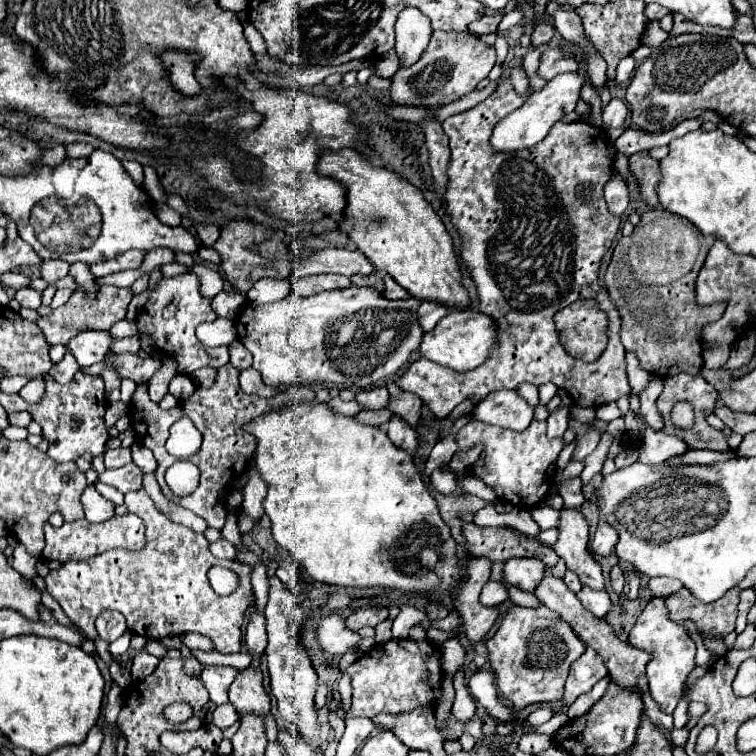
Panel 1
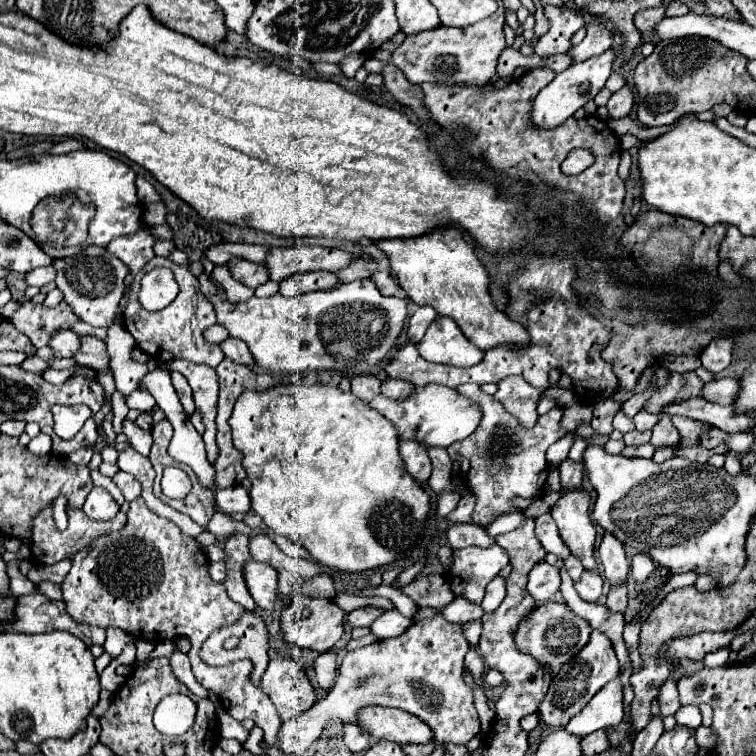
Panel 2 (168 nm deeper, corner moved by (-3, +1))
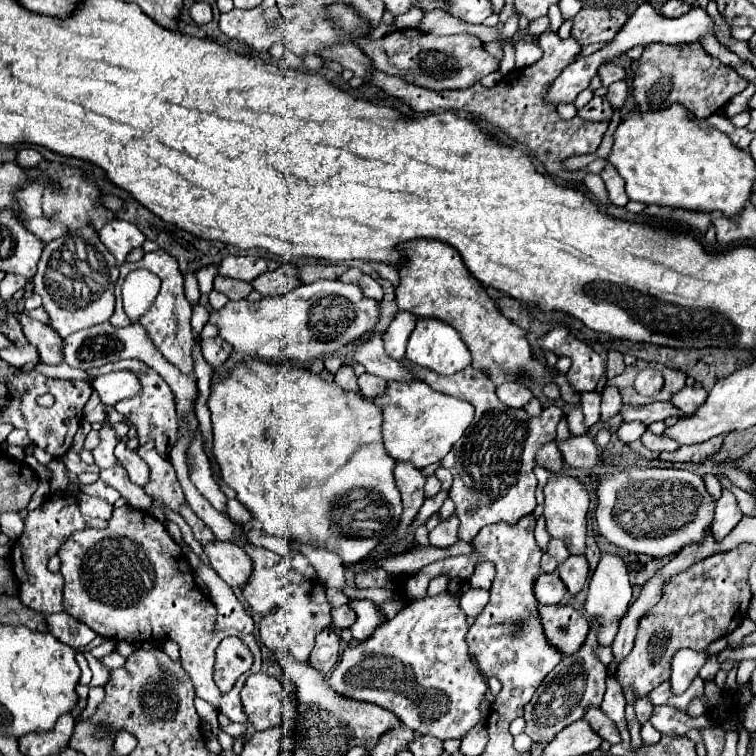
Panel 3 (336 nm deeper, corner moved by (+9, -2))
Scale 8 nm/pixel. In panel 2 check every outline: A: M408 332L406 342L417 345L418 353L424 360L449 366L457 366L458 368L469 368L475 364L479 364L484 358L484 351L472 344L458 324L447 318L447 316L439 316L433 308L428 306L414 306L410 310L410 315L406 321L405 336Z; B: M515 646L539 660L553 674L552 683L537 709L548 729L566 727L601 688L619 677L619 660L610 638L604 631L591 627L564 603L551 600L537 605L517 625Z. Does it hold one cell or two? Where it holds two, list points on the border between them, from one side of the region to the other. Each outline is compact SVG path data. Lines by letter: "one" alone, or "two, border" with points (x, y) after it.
A: two, border (436, 314), (425, 330), (417, 345)
B: two, border (594, 628), (589, 634), (586, 643), (555, 673), (555, 676)

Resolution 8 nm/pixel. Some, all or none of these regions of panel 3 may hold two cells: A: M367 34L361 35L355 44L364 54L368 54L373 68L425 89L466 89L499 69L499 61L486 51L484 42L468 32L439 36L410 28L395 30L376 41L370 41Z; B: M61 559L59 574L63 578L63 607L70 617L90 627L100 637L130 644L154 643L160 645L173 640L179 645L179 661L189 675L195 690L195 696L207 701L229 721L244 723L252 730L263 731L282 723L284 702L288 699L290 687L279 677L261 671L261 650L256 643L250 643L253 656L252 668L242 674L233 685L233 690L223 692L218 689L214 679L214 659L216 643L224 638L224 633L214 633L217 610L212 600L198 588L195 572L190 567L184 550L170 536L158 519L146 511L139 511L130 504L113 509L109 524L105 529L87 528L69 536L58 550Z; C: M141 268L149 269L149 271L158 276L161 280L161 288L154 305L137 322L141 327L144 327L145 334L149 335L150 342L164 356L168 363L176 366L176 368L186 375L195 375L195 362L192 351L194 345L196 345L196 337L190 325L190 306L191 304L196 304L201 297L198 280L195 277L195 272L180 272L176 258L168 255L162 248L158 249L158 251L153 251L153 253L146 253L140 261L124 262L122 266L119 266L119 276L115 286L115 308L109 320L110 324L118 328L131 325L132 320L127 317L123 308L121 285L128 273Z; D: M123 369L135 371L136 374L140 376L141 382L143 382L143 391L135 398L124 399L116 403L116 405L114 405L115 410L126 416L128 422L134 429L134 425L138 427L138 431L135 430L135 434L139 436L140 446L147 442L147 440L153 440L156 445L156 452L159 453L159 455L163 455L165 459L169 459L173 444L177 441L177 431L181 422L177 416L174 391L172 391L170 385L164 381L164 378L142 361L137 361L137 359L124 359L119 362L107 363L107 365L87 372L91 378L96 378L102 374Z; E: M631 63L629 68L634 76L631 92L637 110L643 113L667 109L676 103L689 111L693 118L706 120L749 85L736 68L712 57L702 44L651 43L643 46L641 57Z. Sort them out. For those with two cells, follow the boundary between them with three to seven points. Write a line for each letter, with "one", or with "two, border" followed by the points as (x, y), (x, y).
A: one
B: two, border (260, 671), (252, 673), (243, 682), (239, 693), (250, 727)
C: two, border (183, 273), (185, 297), (191, 303)
D: one
E: one

